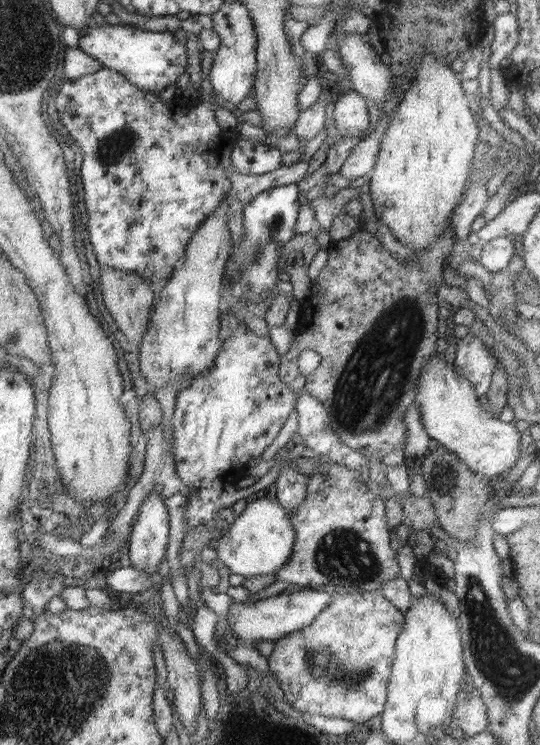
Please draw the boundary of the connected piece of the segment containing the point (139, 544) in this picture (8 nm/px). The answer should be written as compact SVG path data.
M152 490L140 504L140 508L136 510L137 516L132 524L131 537L128 541L131 566L145 570L149 574L160 572L158 566L160 566L161 560L165 559L168 545L169 515L162 499L164 500L164 498L160 498L160 495L156 496Z

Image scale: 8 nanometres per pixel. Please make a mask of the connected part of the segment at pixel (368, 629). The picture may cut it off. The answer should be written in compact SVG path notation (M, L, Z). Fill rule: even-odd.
M361 591L356 594L345 593L344 595L337 595L337 597L310 623L308 626L292 632L275 641L274 651L268 656L268 668L276 681L280 683L280 689L284 694L284 699L288 704L288 709L293 713L308 713L310 715L324 718L344 718L354 723L376 723L383 713L388 692L388 680L391 676L392 664L396 659L396 639L402 630L405 621L403 612L400 612L383 594L377 592Z

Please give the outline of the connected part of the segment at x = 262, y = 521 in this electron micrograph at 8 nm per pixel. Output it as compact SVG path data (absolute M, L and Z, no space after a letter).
M271 492L256 495L248 503L228 530L219 533L212 547L218 553L218 559L234 574L245 578L275 574L287 565L293 554L295 530L285 508L273 497Z

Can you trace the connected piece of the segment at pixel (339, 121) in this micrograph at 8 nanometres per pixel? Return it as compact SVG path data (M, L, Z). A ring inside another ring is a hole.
M350 90L346 95L338 97L334 103L333 119L338 128L338 136L345 137L361 136L363 132L368 130L370 126L370 114L368 113L368 102L363 96L360 96L356 91Z

